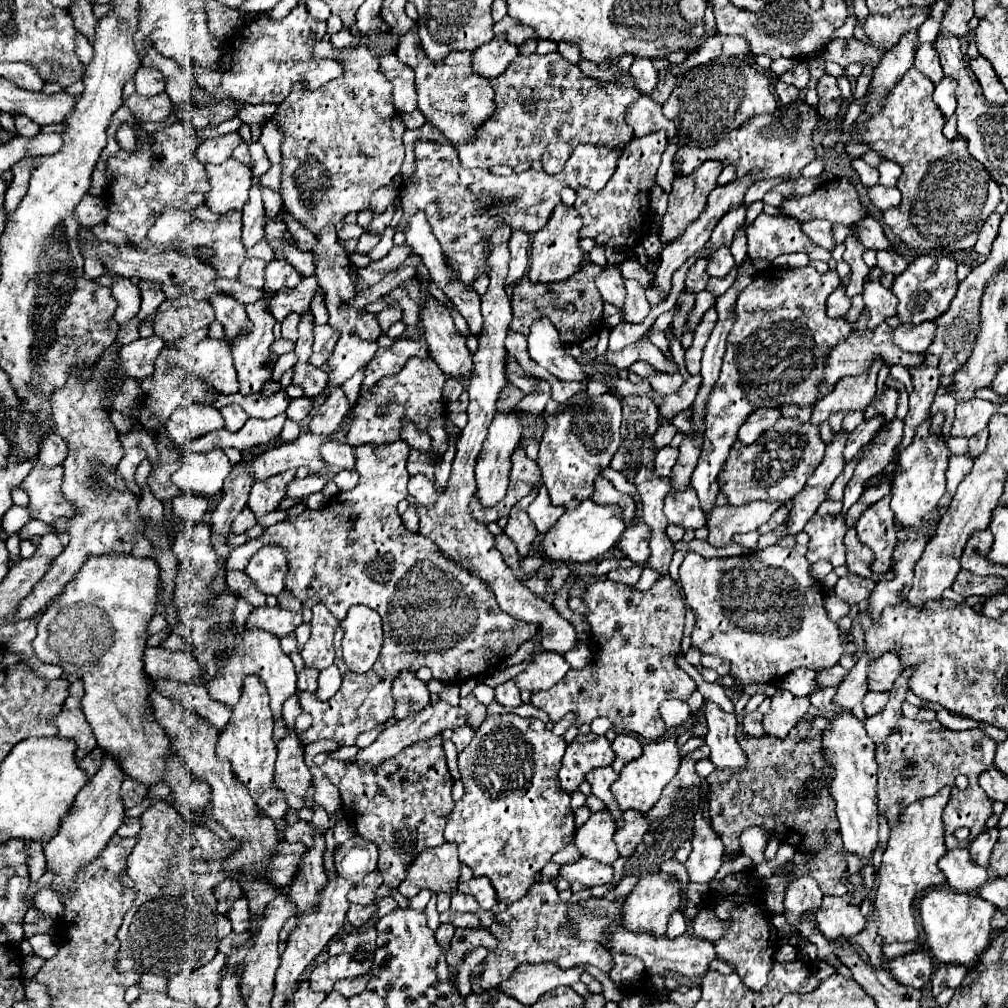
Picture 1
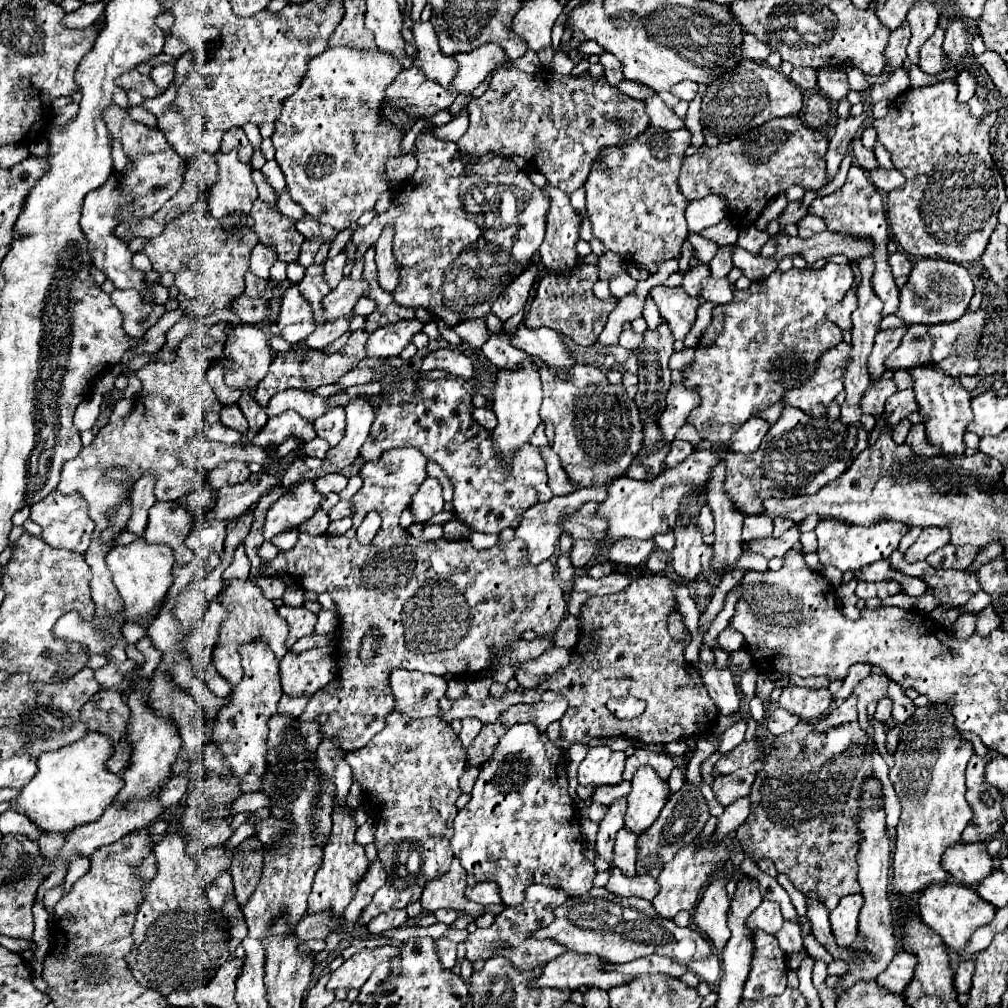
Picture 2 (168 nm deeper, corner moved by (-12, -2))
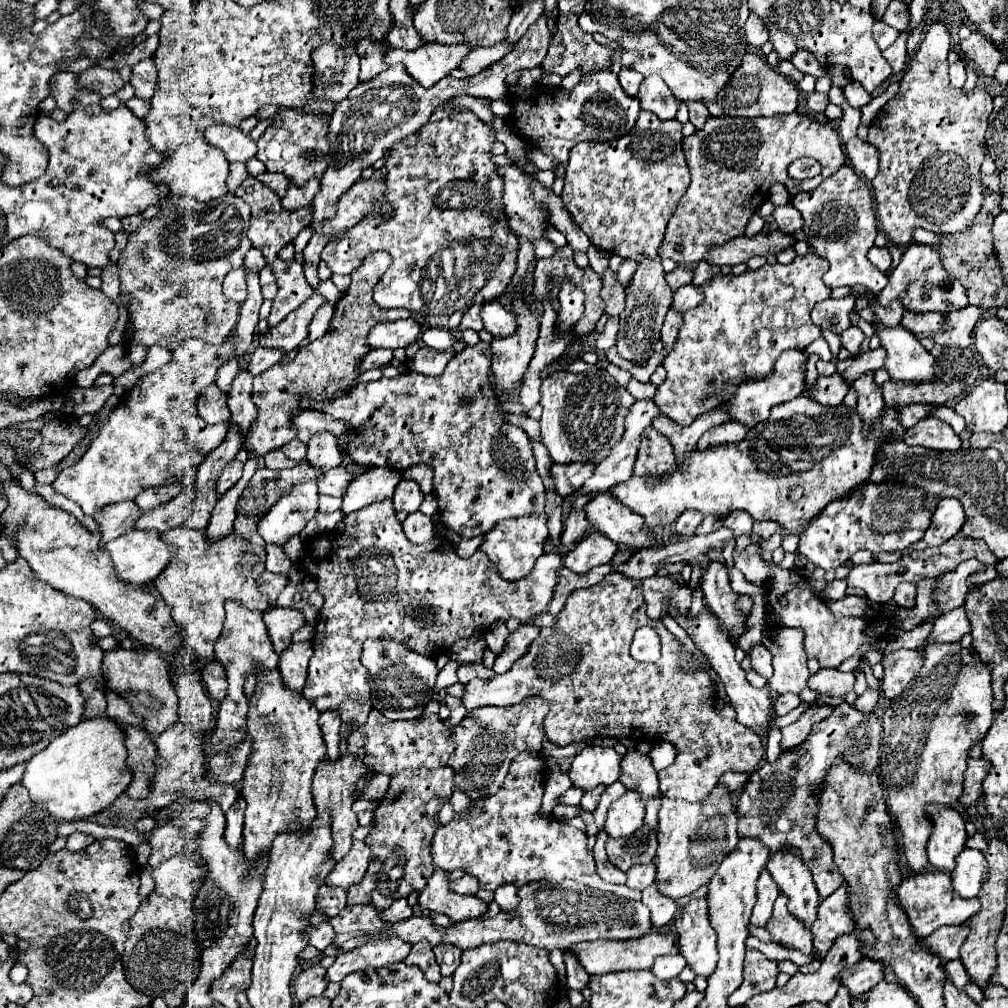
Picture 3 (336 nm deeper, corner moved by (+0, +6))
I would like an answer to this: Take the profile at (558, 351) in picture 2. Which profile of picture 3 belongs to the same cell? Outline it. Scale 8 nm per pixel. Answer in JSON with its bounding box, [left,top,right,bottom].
[482,302,518,336]

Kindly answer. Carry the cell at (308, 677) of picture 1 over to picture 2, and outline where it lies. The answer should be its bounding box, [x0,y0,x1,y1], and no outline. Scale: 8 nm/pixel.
[280,648,336,696]

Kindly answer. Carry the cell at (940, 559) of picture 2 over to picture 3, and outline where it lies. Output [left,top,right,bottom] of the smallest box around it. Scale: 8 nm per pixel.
[846,534,998,602]

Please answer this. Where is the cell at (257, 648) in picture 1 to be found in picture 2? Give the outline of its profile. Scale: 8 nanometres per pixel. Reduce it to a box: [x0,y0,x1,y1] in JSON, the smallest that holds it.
[212,580,288,688]

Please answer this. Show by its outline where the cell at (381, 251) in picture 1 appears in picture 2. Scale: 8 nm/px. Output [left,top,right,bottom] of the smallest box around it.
[454,318,488,348]

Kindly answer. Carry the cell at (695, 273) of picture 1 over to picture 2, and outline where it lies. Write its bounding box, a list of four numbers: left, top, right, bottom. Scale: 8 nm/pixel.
[682,264,710,296]

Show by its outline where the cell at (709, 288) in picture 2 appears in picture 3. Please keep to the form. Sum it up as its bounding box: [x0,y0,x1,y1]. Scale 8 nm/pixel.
[674,284,702,312]

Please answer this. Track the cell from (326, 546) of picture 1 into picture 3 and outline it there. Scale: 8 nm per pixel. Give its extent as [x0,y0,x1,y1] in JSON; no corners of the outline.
[300,498,562,738]

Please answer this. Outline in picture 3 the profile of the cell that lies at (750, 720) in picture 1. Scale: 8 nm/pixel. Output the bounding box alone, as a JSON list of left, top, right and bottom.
[774,694,802,716]

